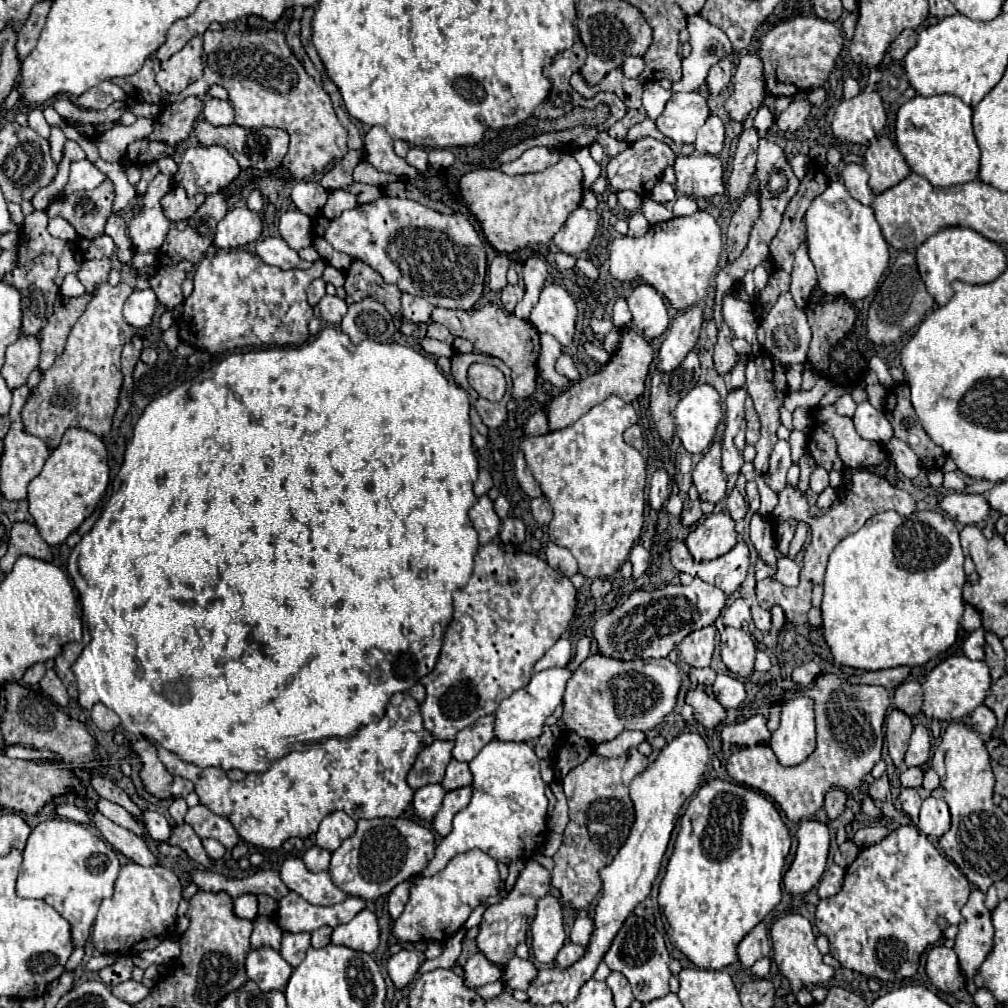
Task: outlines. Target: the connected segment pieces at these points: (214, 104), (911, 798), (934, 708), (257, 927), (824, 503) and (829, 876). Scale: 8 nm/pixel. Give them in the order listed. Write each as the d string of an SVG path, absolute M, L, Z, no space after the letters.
M208 100L204 104L204 120L210 122L212 126L230 126L234 124L234 110L228 100Z
M904 788L904 790L900 792L900 802L902 802L902 810L904 810L910 818L918 818L922 798L918 796L918 790L916 790L916 788Z
M950 656L944 662L940 662L924 680L922 690L924 690L924 706L922 712L926 718L938 718L938 720L948 720L956 722L968 714L972 714L988 696L990 690L990 672L986 662L974 662L966 656Z
M266 916L254 918L254 930L252 930L252 938L250 938L250 946L254 950L260 950L262 946L270 946L272 950L278 950L280 938L282 938L282 930L270 918L266 918Z
M828 486L828 488L818 496L816 506L818 506L818 508L822 508L822 510L828 510L828 508L834 504L834 500L836 500L836 490Z
M835 863L828 867L817 889L818 897L825 899L837 894L841 889L845 874L846 870Z

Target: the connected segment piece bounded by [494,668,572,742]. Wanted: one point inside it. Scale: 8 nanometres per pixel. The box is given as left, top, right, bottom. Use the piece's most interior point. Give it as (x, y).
(520, 718)

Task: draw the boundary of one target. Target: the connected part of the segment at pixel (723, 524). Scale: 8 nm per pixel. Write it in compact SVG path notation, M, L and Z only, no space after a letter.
M726 512L710 514L702 524L694 526L686 538L686 546L696 562L714 560L730 552L738 542L734 520Z

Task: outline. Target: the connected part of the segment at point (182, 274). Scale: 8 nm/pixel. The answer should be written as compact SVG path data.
M180 262L176 266L162 266L158 268L156 276L150 280L150 288L154 290L160 304L166 306L168 310L184 302L180 286L186 280L190 270L192 270L190 262Z

